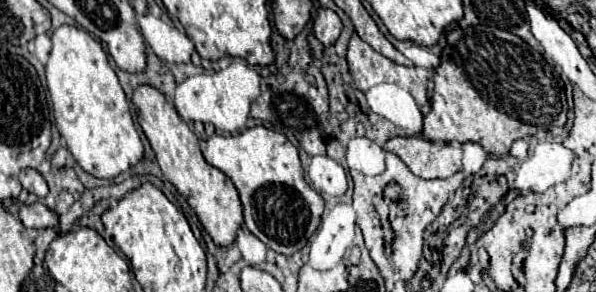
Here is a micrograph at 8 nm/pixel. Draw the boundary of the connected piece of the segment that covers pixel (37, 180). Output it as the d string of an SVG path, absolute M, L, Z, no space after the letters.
M25 168L21 174L19 174L19 182L23 184L23 188L39 198L45 198L49 194L49 188L47 188L47 182L45 178L35 170L35 168Z

